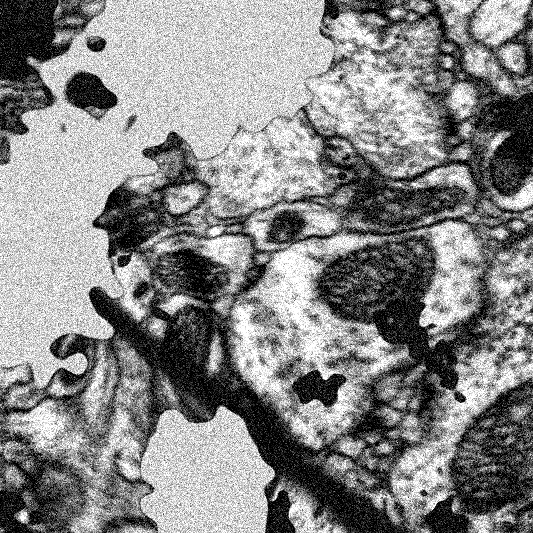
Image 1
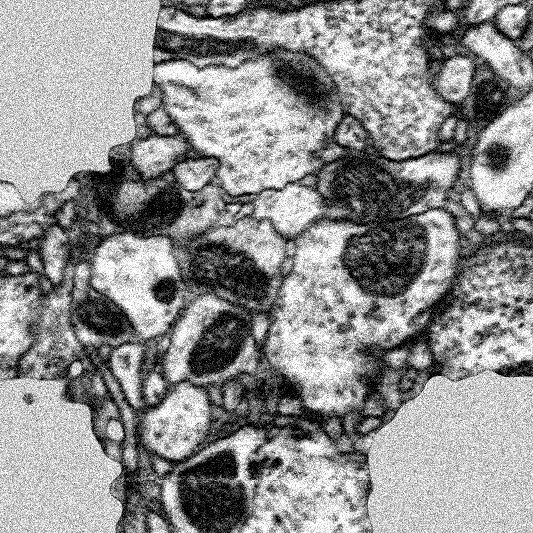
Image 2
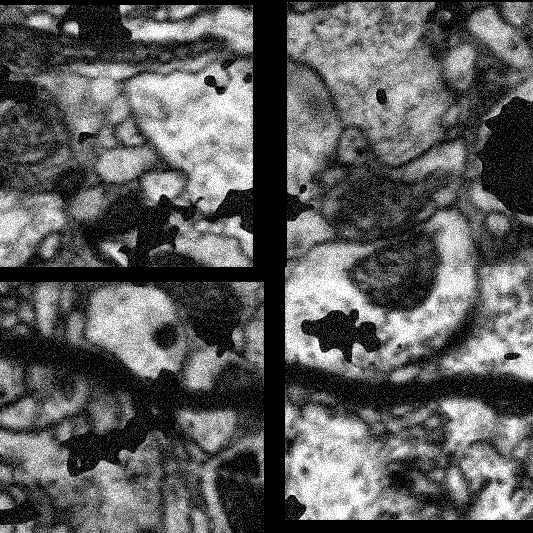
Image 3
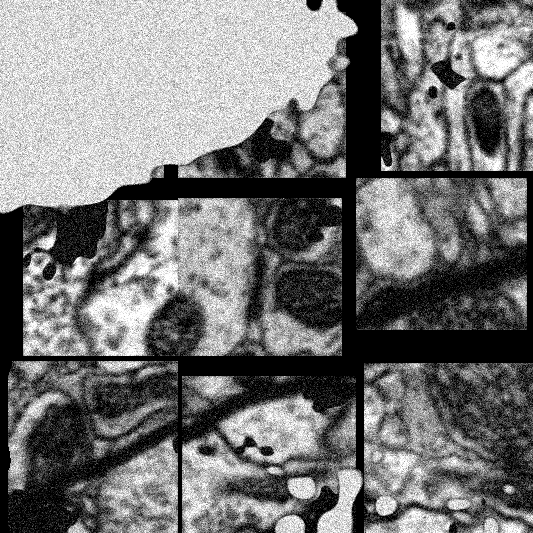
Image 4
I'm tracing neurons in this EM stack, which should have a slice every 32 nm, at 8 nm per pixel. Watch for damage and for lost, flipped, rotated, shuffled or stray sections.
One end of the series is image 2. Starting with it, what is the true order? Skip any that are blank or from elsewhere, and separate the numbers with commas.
2, 3, 1, 4

